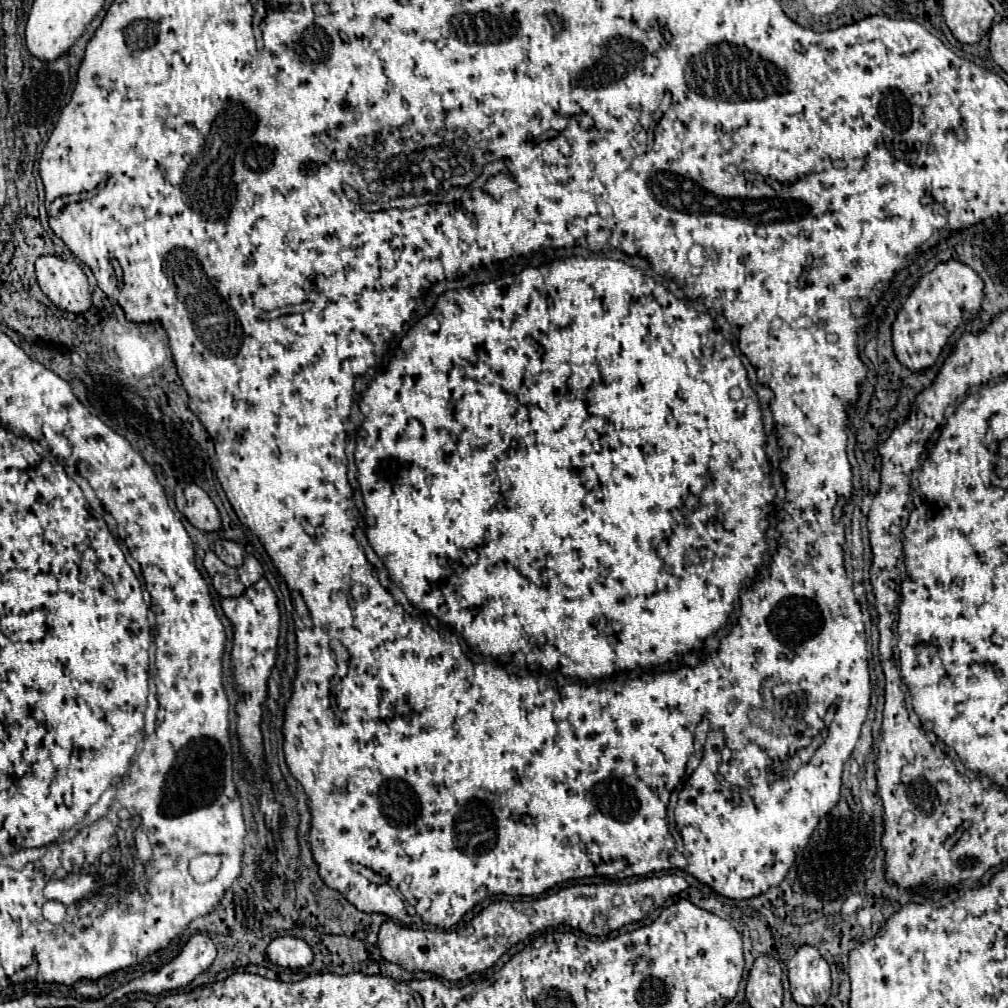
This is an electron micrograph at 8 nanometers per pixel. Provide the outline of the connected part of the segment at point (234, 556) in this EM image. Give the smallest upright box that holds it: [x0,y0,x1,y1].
[214,540,244,568]

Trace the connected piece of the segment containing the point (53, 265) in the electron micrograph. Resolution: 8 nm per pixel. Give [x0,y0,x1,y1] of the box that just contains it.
[36,256,92,314]

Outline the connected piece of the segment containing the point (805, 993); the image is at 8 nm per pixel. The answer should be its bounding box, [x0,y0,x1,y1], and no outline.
[788,946,830,1006]

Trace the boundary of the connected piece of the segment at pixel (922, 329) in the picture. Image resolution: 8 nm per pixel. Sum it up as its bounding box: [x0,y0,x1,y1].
[892,262,984,372]

